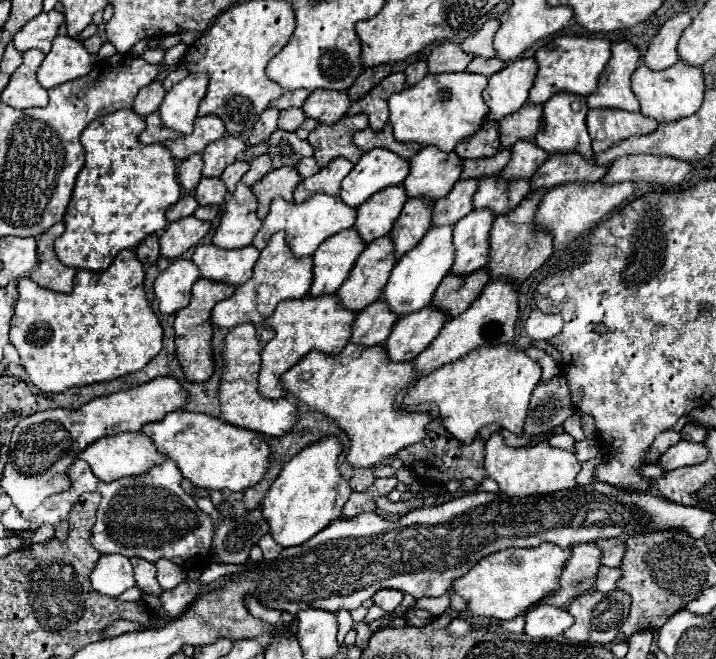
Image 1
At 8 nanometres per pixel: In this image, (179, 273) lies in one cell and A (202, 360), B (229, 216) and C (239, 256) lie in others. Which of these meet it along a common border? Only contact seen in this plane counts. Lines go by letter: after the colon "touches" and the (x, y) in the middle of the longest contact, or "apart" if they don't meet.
A: touches (190, 295)
B: apart
C: touches (197, 267)

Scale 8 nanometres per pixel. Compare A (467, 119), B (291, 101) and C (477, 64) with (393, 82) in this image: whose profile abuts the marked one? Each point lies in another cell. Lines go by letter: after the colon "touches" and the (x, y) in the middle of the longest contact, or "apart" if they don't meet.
A: touches (387, 103)
B: apart
C: apart

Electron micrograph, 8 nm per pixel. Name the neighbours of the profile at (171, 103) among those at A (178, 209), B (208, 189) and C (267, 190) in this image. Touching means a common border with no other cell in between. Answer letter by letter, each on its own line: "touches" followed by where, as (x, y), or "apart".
A: apart
B: apart
C: apart

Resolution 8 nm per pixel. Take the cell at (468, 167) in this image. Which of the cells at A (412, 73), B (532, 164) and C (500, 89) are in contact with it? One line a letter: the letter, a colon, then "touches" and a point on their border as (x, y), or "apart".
A: apart
B: touches (507, 162)
C: apart

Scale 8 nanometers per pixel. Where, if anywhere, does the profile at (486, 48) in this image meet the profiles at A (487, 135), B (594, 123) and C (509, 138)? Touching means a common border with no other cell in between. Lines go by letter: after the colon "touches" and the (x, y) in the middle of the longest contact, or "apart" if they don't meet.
A: apart
B: apart
C: apart

